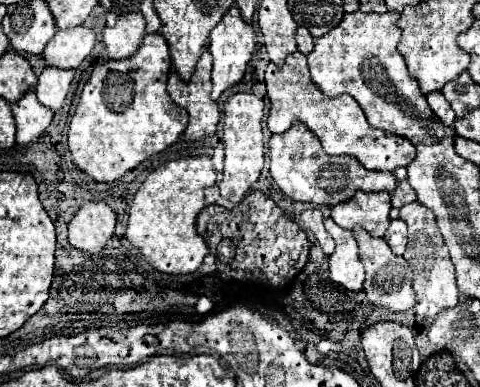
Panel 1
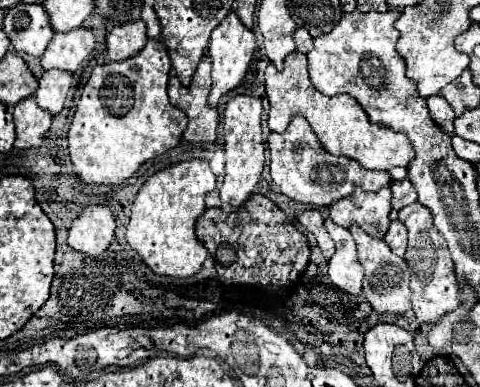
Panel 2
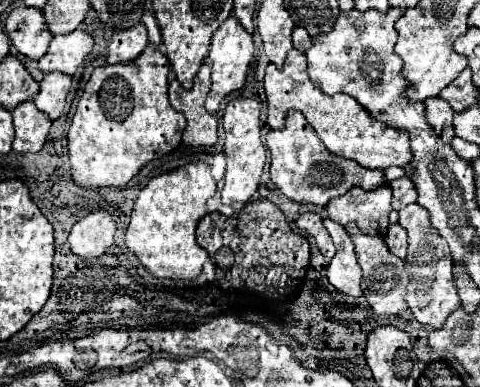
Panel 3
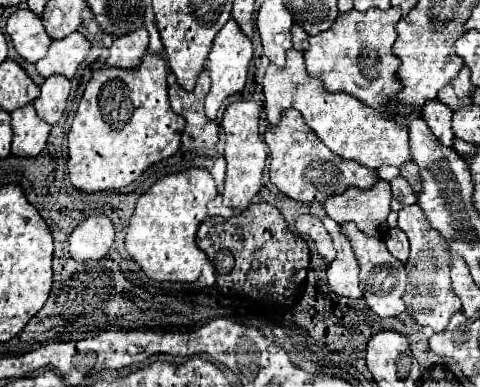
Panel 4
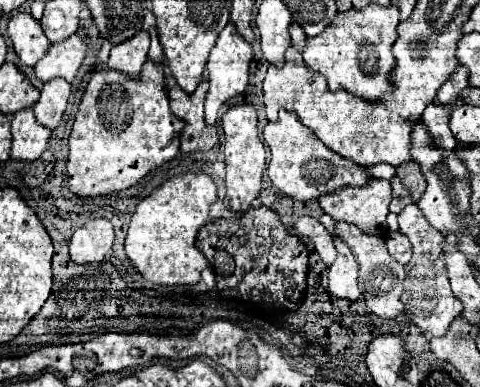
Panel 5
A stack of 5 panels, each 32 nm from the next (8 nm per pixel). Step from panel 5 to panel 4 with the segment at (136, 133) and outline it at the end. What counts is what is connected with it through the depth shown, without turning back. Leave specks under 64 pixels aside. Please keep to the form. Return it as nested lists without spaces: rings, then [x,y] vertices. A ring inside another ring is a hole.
[[[146,52],[138,70],[122,68],[100,68],[92,72],[90,82],[86,84],[84,96],[78,104],[70,134],[68,134],[68,178],[72,188],[80,192],[110,192],[122,190],[140,178],[152,164],[170,158],[180,148],[180,134],[186,122],[182,116],[174,114],[168,102],[168,84],[166,84],[166,62],[162,56]]]

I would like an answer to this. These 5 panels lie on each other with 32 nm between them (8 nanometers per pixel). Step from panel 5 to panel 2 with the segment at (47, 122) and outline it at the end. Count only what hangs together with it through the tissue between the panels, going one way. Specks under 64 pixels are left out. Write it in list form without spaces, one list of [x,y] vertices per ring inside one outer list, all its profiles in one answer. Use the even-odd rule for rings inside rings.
[[[48,70],[40,78],[40,88],[36,92],[36,104],[56,116],[64,108],[66,94],[72,84],[72,74],[62,70]]]

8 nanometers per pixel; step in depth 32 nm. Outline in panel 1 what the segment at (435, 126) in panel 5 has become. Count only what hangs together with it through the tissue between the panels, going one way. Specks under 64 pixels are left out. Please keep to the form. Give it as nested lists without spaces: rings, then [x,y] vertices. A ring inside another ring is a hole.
[[[432,92],[432,94],[428,94],[426,100],[428,100],[428,106],[432,108],[434,116],[436,116],[442,124],[446,124],[446,126],[452,126],[452,124],[454,124],[456,116],[454,116],[454,112],[452,112],[448,100],[446,100],[440,92]]]

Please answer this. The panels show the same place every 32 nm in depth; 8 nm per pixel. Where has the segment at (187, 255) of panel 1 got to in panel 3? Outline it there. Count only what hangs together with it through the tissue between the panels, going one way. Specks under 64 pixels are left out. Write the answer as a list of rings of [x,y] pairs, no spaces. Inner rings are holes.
[[[202,162],[160,174],[140,192],[126,230],[126,246],[154,278],[192,280],[200,274],[208,252],[196,244],[196,226],[208,214],[206,202],[214,194],[216,182]]]

